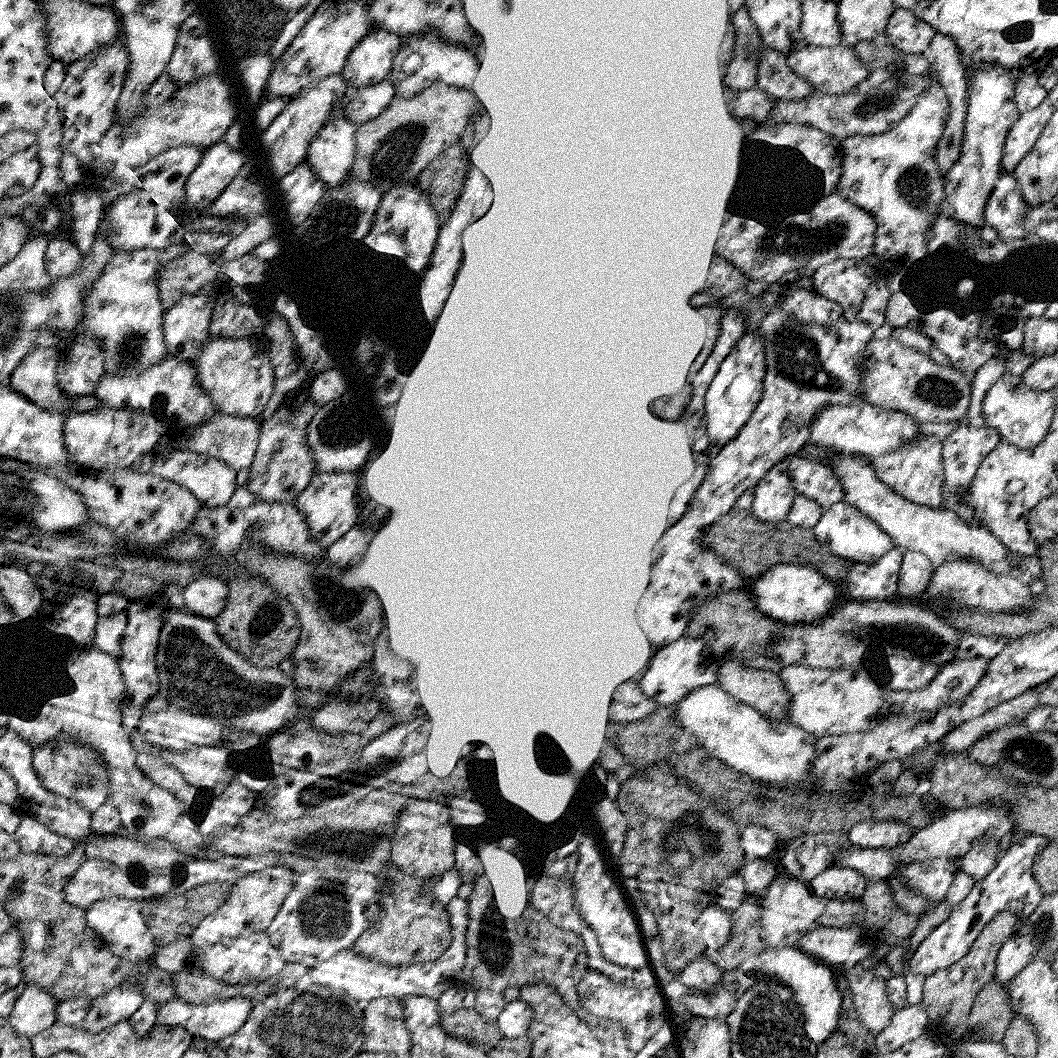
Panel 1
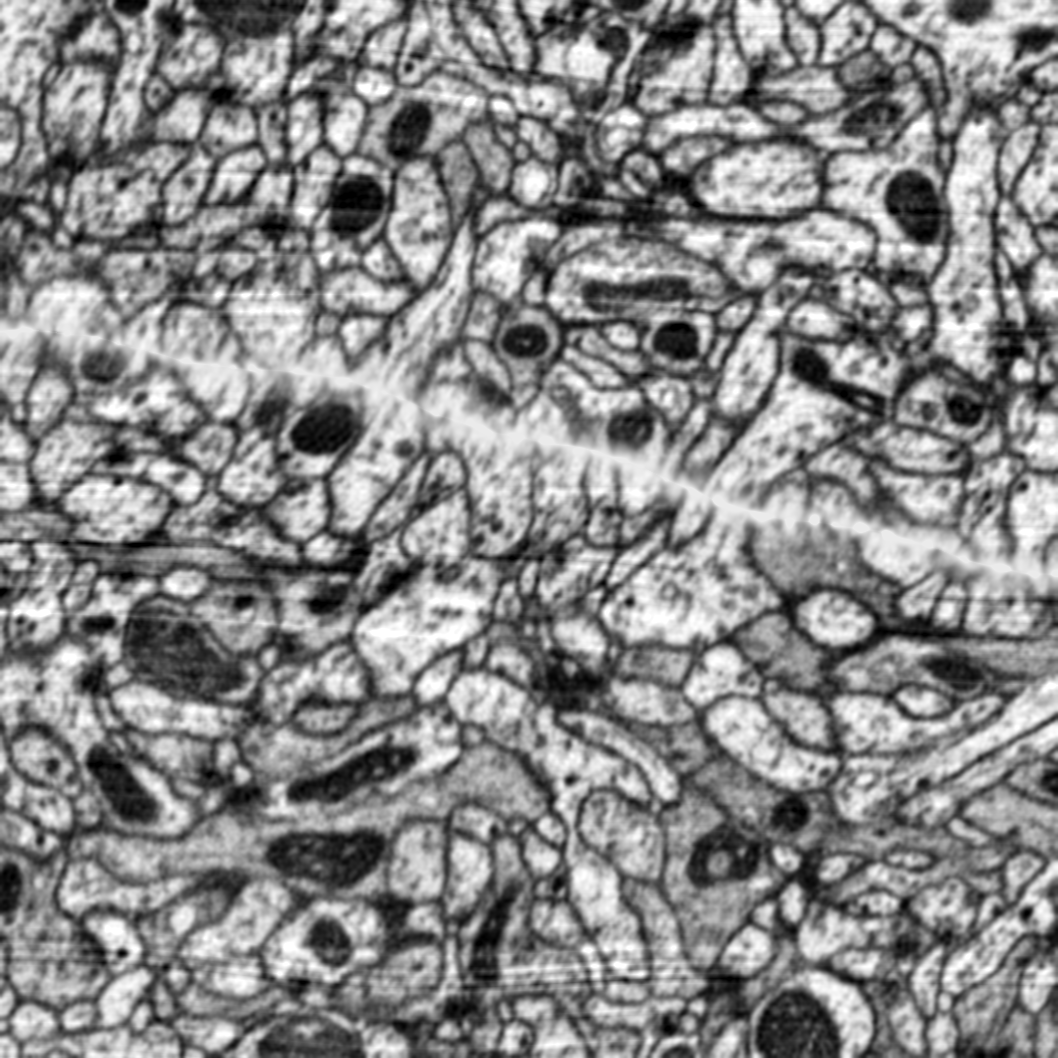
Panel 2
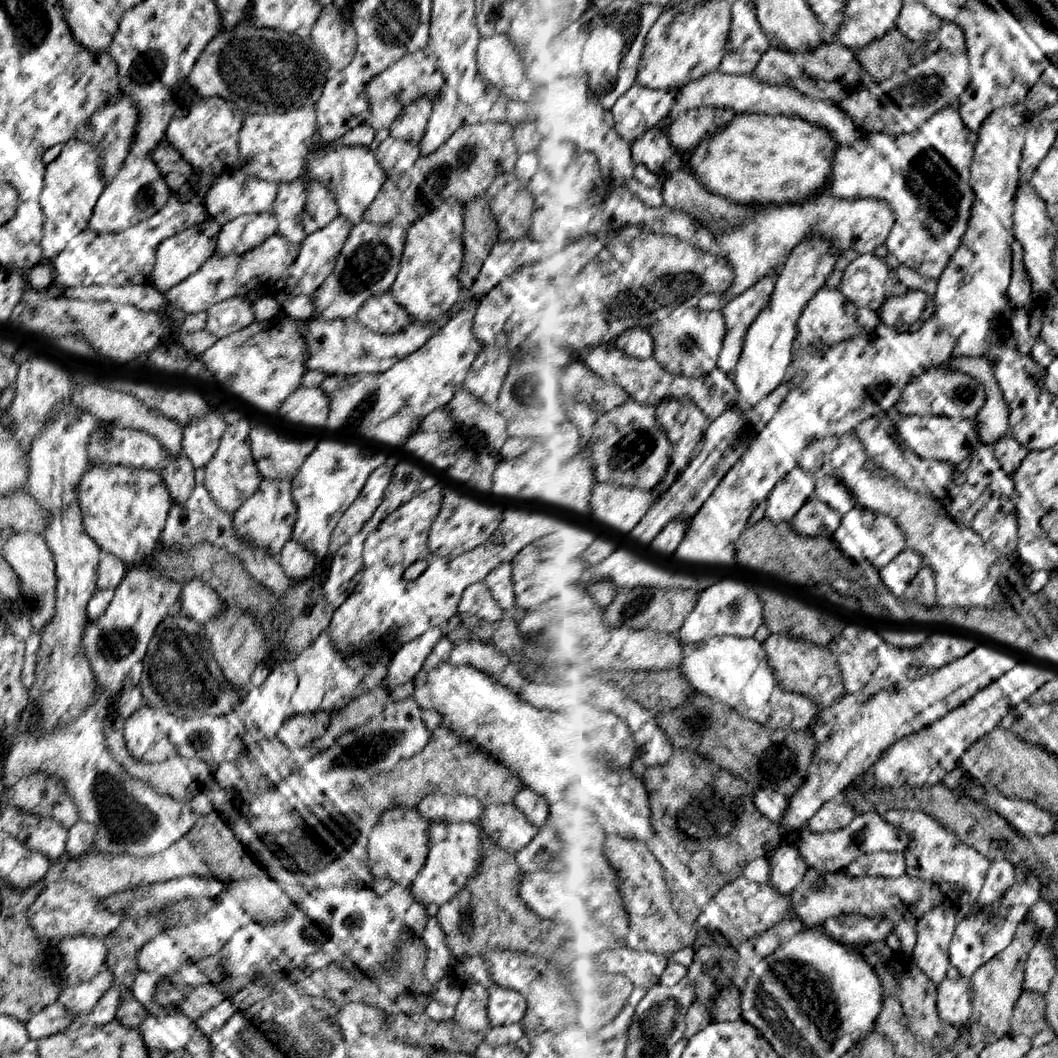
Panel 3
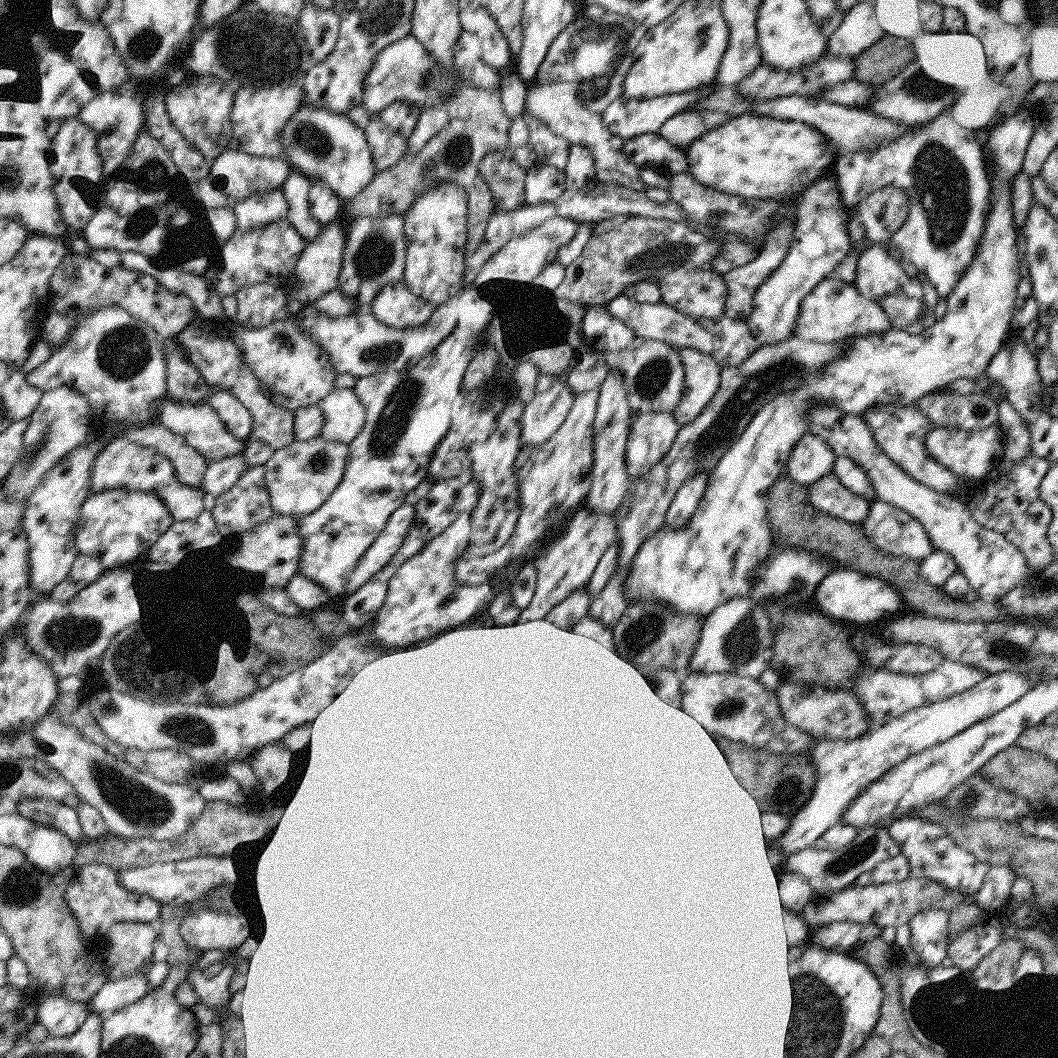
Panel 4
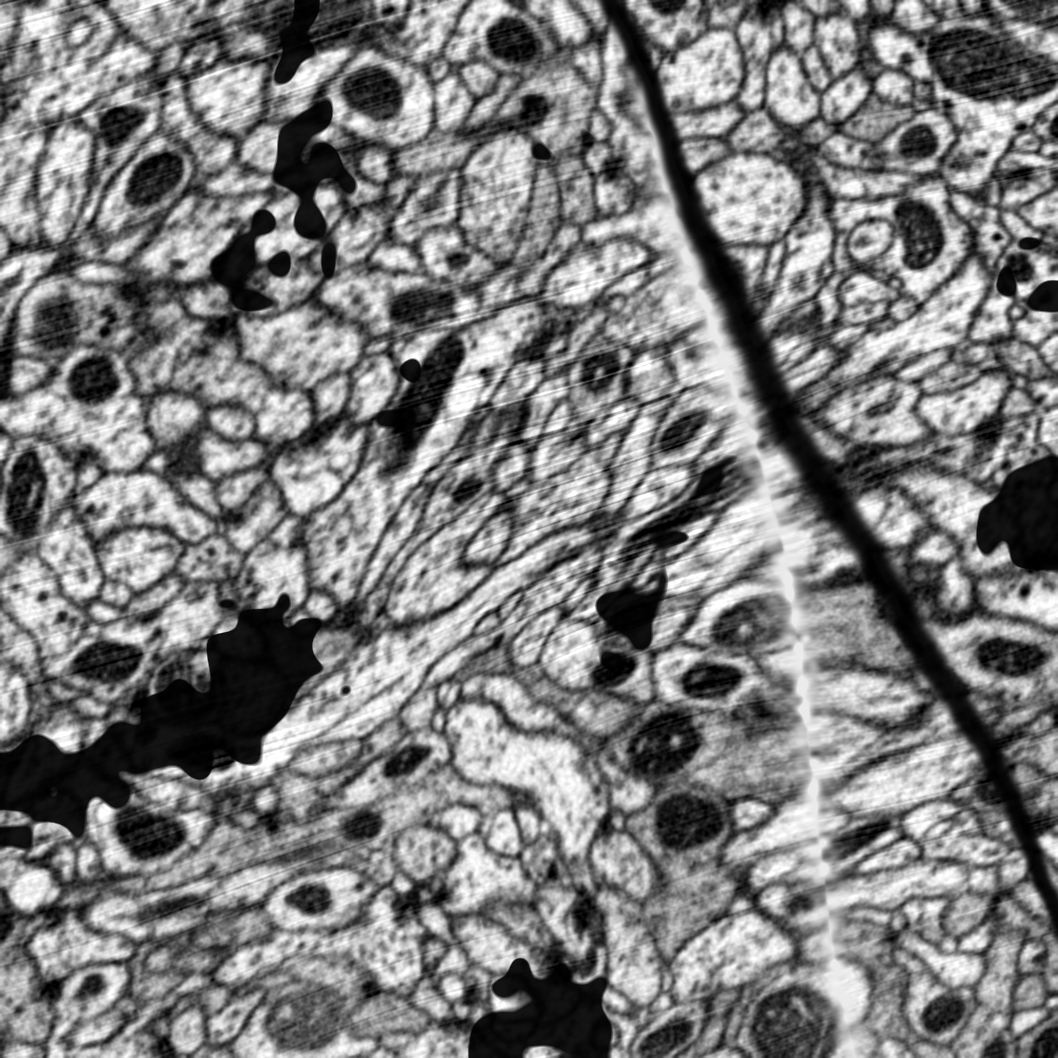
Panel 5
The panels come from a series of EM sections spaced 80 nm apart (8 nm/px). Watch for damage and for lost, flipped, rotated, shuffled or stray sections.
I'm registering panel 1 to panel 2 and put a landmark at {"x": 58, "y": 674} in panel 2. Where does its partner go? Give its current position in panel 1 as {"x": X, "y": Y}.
{"x": 89, "y": 704}

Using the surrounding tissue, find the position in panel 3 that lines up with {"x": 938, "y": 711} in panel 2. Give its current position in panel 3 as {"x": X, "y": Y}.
{"x": 925, "y": 645}

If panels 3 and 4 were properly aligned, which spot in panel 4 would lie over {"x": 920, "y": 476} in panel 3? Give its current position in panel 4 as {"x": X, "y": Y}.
{"x": 940, "y": 482}

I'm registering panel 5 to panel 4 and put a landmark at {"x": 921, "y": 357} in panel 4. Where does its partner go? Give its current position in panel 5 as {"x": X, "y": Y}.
{"x": 899, "y": 341}

